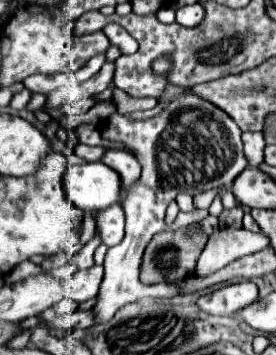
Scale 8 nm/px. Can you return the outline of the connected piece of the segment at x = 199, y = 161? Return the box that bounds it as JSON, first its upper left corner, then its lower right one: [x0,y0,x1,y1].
[92,84,248,324]

